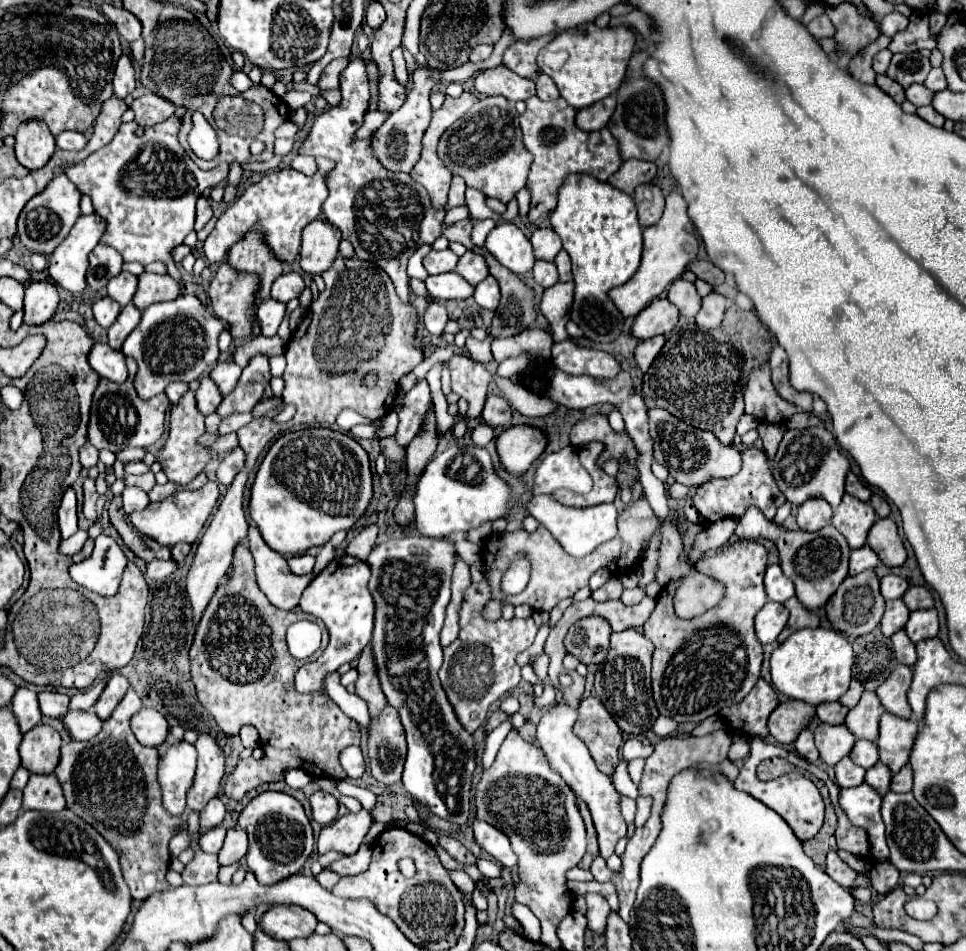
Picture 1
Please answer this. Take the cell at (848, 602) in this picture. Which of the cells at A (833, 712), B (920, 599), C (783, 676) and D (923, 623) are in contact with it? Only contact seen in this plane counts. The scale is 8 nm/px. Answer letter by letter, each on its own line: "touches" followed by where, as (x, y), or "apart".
A: apart
B: apart
C: touches (842, 633)
D: apart

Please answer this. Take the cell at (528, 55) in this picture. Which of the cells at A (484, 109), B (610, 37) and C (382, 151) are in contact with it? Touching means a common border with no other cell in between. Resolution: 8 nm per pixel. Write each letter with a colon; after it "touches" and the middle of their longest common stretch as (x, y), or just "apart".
A: apart
B: touches (540, 51)
C: touches (505, 50)

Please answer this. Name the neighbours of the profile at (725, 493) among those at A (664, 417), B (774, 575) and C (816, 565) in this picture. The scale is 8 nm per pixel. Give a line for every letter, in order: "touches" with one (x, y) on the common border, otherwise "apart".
A: touches (723, 477)
B: apart
C: touches (756, 510)

